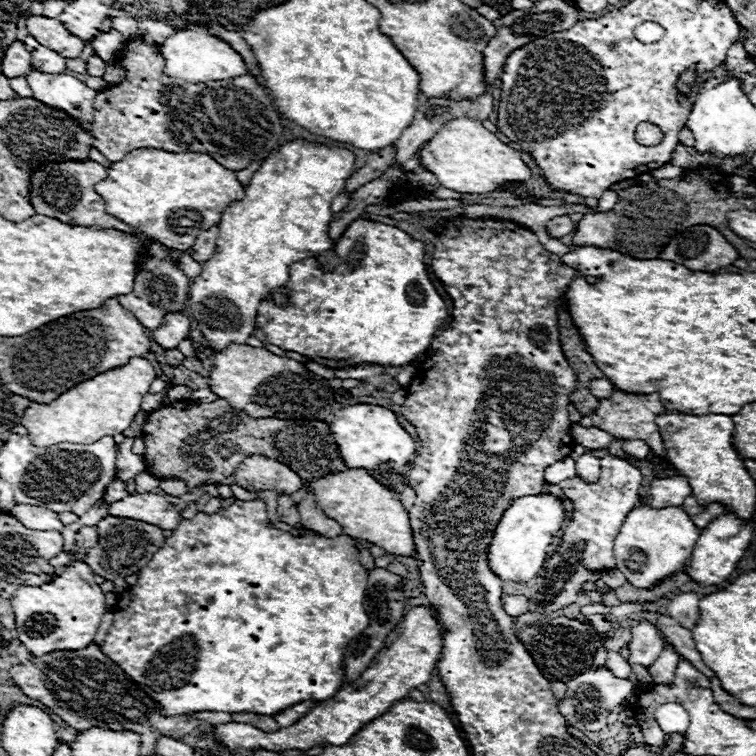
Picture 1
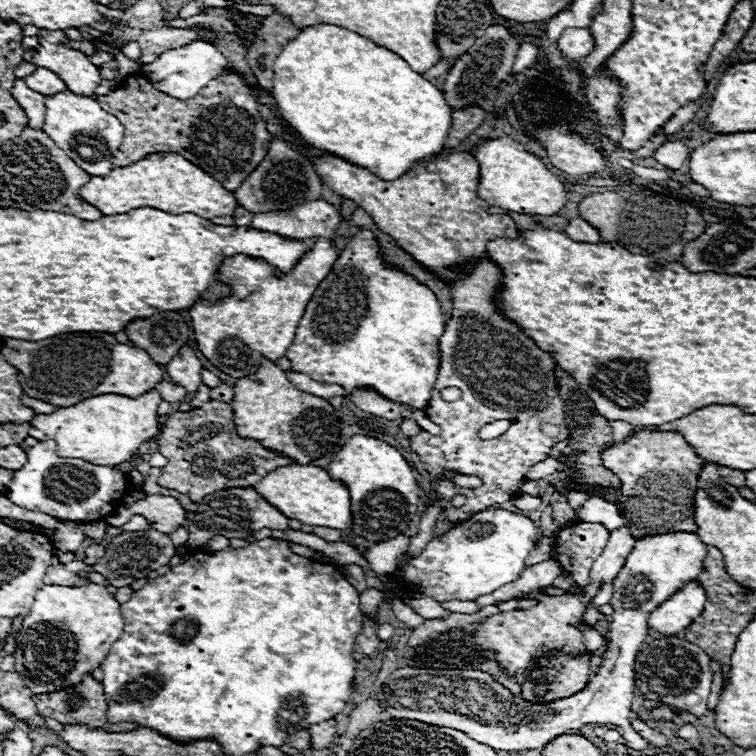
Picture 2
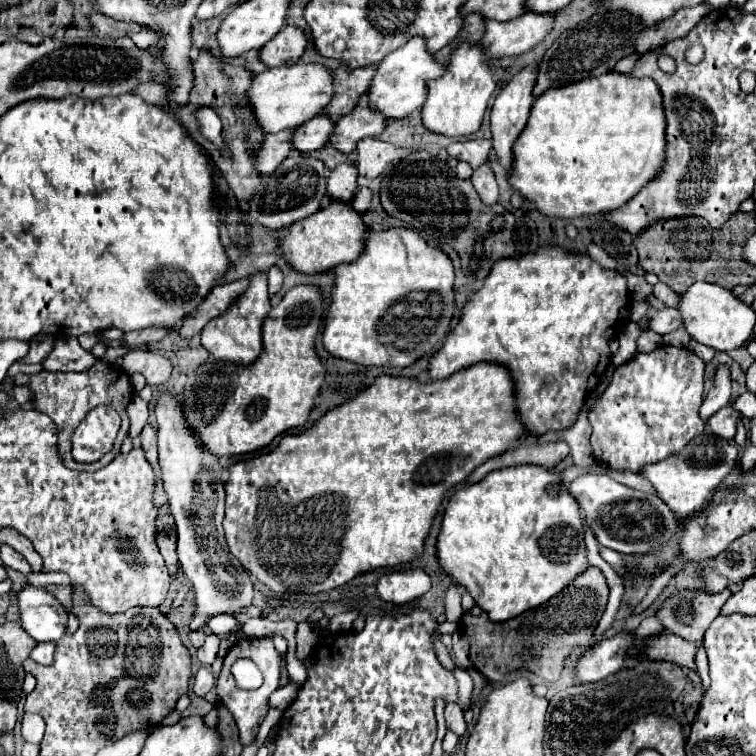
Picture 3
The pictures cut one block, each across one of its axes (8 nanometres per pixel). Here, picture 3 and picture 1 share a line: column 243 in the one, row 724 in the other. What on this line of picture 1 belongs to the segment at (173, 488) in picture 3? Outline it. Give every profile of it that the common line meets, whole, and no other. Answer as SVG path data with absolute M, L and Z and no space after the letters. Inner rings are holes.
M606 666L604 668L596 668L596 670L594 668L588 668L584 674L576 676L570 682L566 682L566 686L568 686L566 698L560 700L560 706L558 708L564 714L568 726L578 728L582 732L598 732L598 730L604 730L608 726L606 716L616 706L620 706L634 692L634 684L630 680L616 678ZM590 716L596 716L596 718L590 718Z

